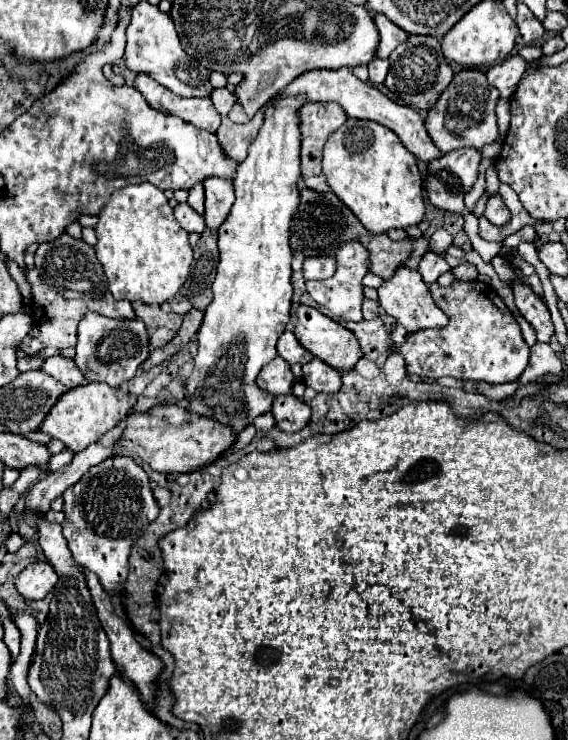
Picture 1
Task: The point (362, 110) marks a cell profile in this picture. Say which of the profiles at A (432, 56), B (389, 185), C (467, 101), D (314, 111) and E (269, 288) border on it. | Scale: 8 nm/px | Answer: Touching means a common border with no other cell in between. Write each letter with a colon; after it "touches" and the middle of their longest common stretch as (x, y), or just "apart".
A: touches (411, 107)
B: touches (390, 130)
C: touches (430, 135)
D: touches (331, 101)
E: touches (295, 95)

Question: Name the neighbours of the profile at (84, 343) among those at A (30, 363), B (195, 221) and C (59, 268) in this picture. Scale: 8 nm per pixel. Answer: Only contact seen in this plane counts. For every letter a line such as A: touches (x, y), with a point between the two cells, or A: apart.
A: apart
B: apart
C: touches (101, 315)

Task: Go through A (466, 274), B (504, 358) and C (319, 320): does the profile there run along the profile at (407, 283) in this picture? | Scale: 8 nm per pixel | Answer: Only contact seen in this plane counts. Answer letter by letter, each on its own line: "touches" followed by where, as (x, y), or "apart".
A: apart
B: touches (440, 310)
C: apart

